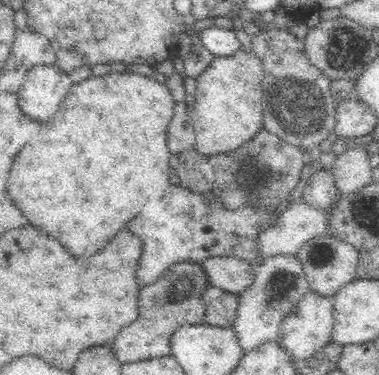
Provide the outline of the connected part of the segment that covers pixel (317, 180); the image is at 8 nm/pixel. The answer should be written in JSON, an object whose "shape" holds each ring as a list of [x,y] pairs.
{"shape":[[[331,168],[313,169],[311,177],[308,178],[308,184],[302,194],[308,201],[318,203],[322,207],[334,205],[342,197],[341,192],[336,187],[336,177]]]}

